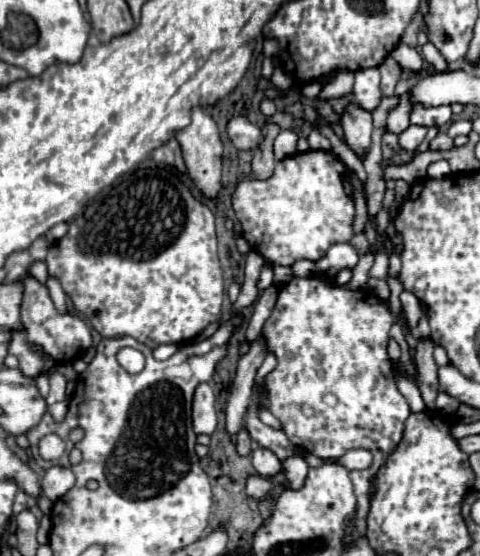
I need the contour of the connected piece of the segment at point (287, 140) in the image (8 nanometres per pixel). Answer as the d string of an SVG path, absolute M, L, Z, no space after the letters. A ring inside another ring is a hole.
M281 131L275 139L275 155L277 159L285 159L295 153L297 145L297 133L295 131Z

